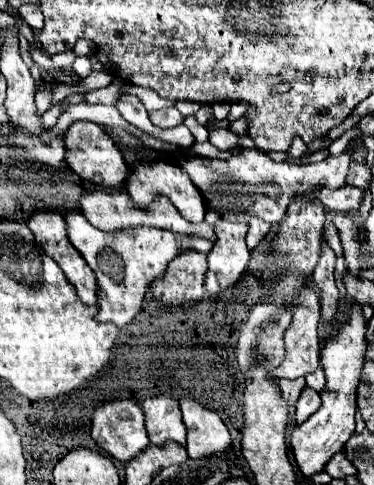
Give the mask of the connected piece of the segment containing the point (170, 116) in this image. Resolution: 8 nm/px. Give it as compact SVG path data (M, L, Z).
M177 108L157 110L157 126L159 128L175 128L179 124L183 124L183 116L179 114Z

